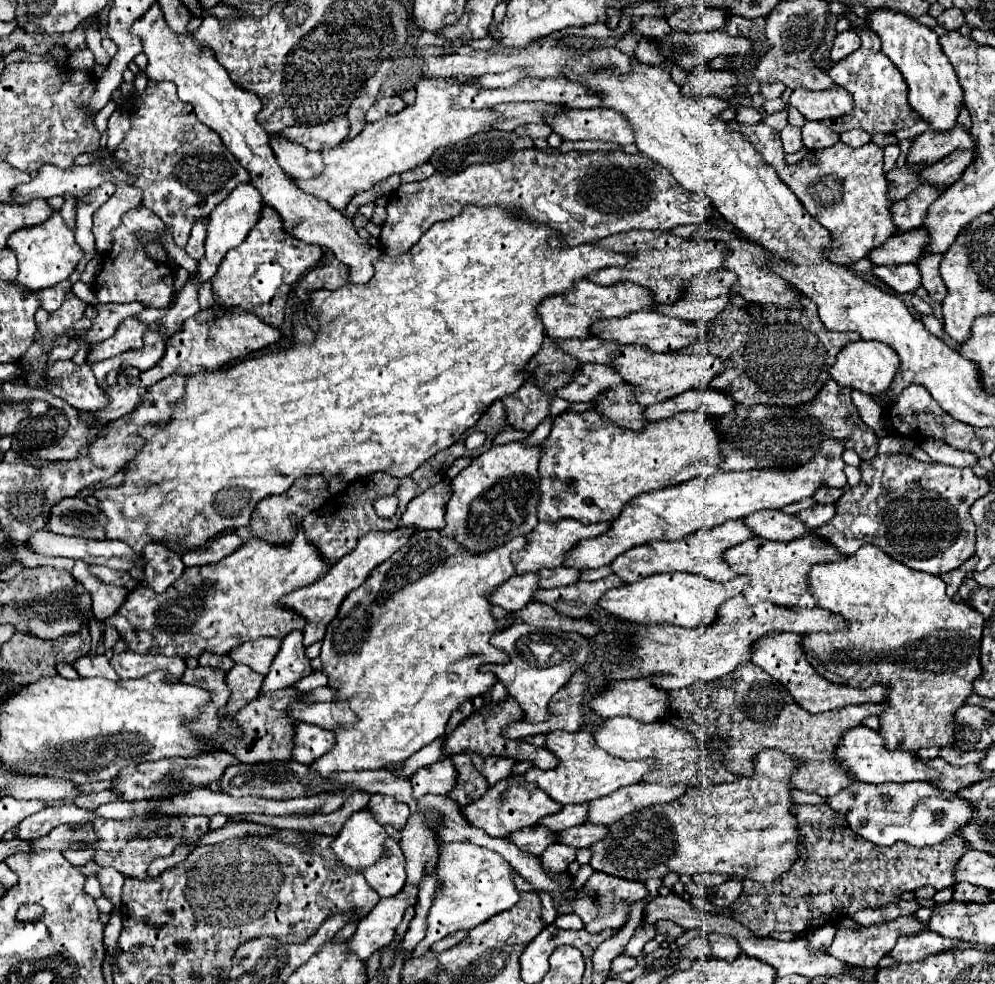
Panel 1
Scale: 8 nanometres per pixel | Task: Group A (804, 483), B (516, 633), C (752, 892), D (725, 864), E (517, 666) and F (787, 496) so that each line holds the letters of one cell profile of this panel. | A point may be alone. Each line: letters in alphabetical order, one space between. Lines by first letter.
A F
B E
C
D

